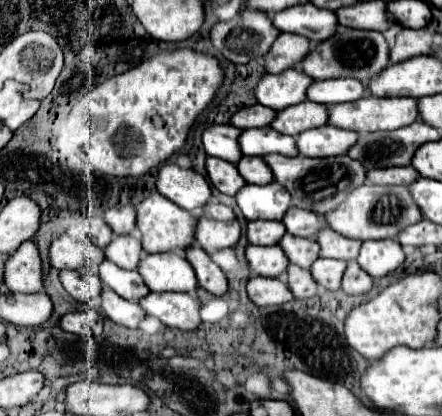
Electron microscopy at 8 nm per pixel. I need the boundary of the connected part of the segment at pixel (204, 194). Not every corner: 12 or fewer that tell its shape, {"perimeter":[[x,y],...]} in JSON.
{"perimeter":[[176,163],[158,169],[156,189],[186,211],[212,197],[200,173]]}

